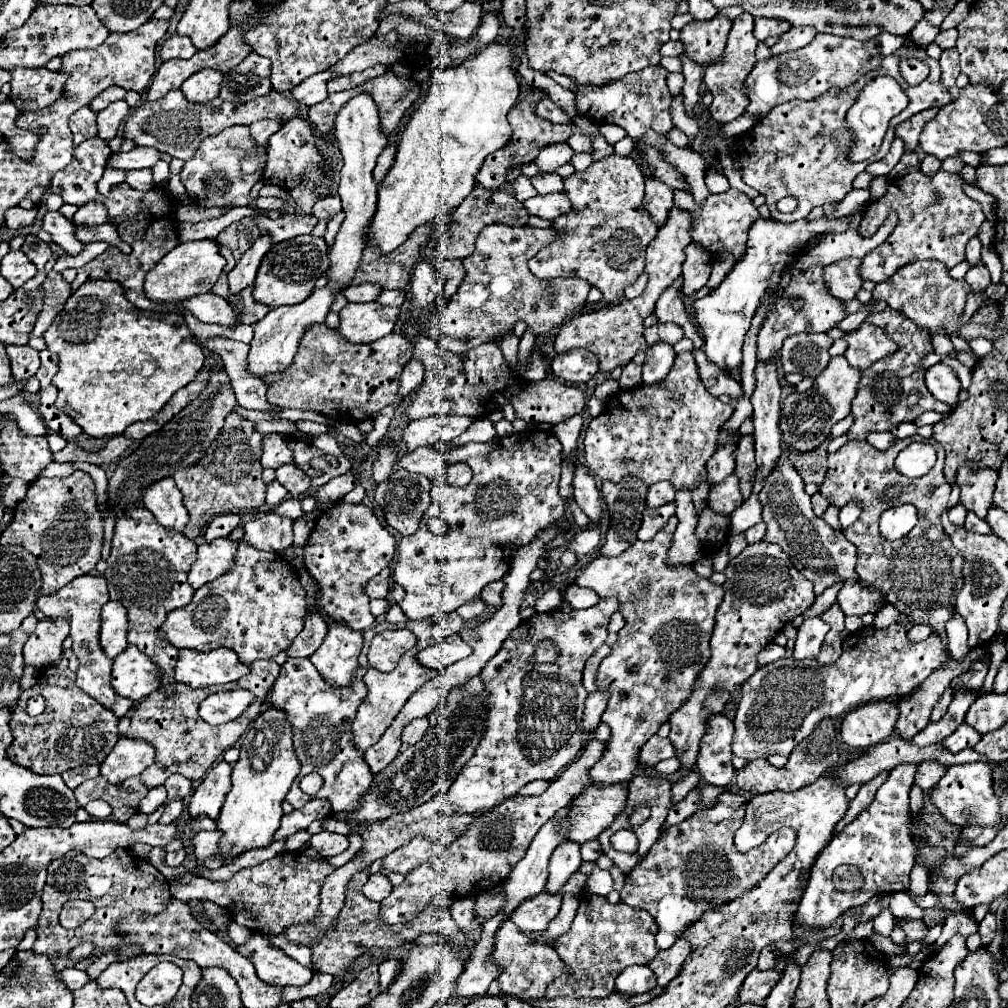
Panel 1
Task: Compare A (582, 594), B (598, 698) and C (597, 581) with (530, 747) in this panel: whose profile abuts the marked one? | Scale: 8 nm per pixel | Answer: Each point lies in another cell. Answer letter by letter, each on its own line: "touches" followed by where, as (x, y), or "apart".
A: touches (587, 607)
B: touches (582, 716)
C: touches (613, 598)

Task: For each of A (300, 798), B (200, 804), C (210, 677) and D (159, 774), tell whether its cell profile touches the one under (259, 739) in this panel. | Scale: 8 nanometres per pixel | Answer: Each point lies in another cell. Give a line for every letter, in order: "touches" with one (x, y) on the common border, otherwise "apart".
A: touches (289, 787)
B: touches (227, 793)
C: apart
D: touches (251, 722)

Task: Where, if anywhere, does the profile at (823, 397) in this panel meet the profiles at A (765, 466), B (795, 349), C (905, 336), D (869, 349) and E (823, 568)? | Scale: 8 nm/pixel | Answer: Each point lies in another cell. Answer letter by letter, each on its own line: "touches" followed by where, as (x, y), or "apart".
A: touches (780, 430)
B: touches (823, 369)
C: touches (856, 392)
D: touches (851, 364)
E: touches (789, 449)

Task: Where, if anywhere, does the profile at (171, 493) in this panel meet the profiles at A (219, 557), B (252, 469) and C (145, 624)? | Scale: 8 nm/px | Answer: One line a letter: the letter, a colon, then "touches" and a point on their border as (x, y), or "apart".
A: apart
B: touches (182, 501)
C: touches (159, 523)

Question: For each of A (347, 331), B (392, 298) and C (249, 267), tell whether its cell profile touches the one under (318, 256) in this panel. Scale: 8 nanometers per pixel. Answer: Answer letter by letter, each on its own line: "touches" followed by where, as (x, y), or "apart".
A: apart
B: apart
C: touches (260, 263)

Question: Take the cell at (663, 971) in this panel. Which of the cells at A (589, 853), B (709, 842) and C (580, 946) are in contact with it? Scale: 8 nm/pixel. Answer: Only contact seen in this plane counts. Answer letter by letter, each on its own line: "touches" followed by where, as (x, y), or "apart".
A: apart
B: touches (670, 946)
C: touches (654, 958)

